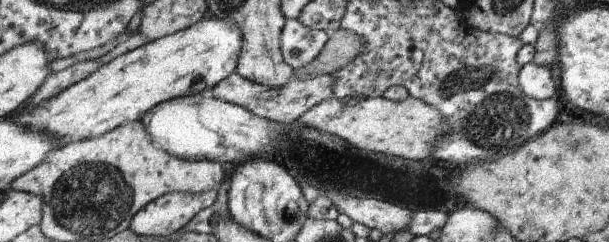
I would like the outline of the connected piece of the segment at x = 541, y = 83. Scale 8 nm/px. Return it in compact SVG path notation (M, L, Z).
M536 62L524 65L519 74L519 82L524 94L532 98L548 99L556 94L556 82L550 66L538 66Z

